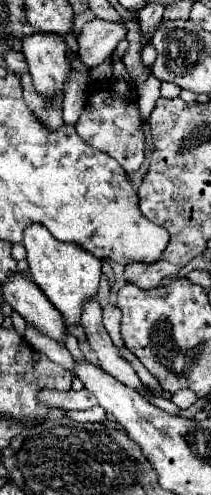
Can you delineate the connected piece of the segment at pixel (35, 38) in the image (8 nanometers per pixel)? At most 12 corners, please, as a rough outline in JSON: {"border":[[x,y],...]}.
{"border":[[35,32],[23,54],[39,96],[63,96],[73,72],[63,36]]}

